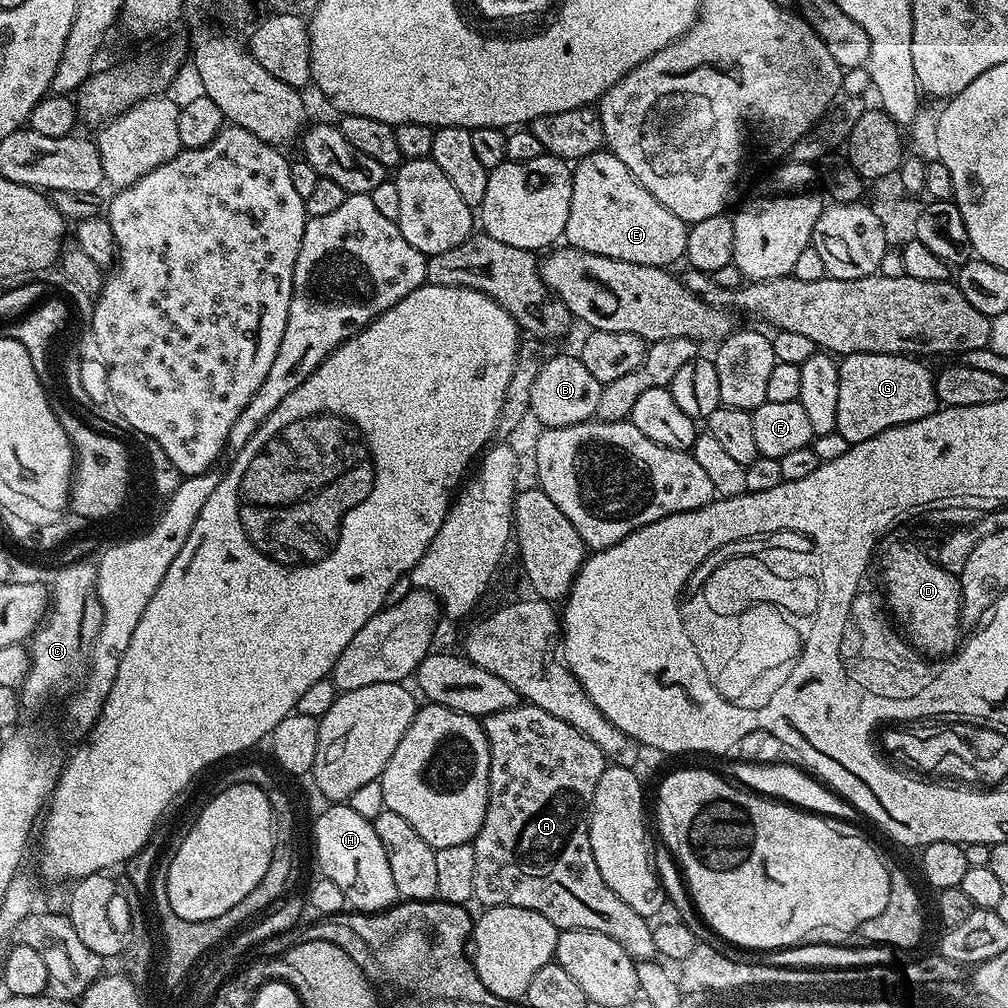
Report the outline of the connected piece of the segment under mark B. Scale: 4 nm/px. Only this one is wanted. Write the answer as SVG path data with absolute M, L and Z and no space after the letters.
M579 355L552 356L544 365L536 368L534 386L530 390L530 412L541 420L544 428L574 426L593 419L598 410L598 398L602 398L604 385L586 370Z

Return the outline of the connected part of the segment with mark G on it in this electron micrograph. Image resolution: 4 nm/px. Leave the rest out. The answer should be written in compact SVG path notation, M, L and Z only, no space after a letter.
M859 352L839 361L836 431L851 446L938 410L936 378L925 361L895 352Z

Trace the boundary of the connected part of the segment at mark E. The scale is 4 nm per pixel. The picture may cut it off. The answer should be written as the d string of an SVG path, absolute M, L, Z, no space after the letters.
M601 150L575 161L570 218L566 218L563 234L571 247L622 262L663 268L684 256L688 230L689 225L678 214L670 214L612 152Z

